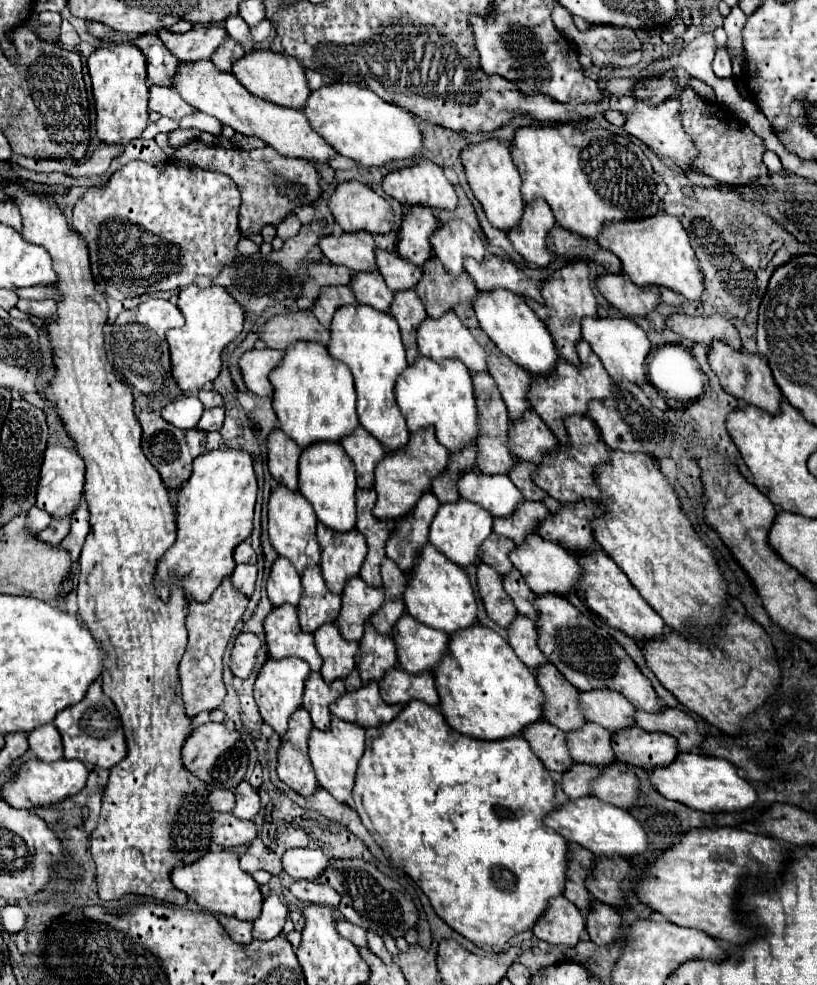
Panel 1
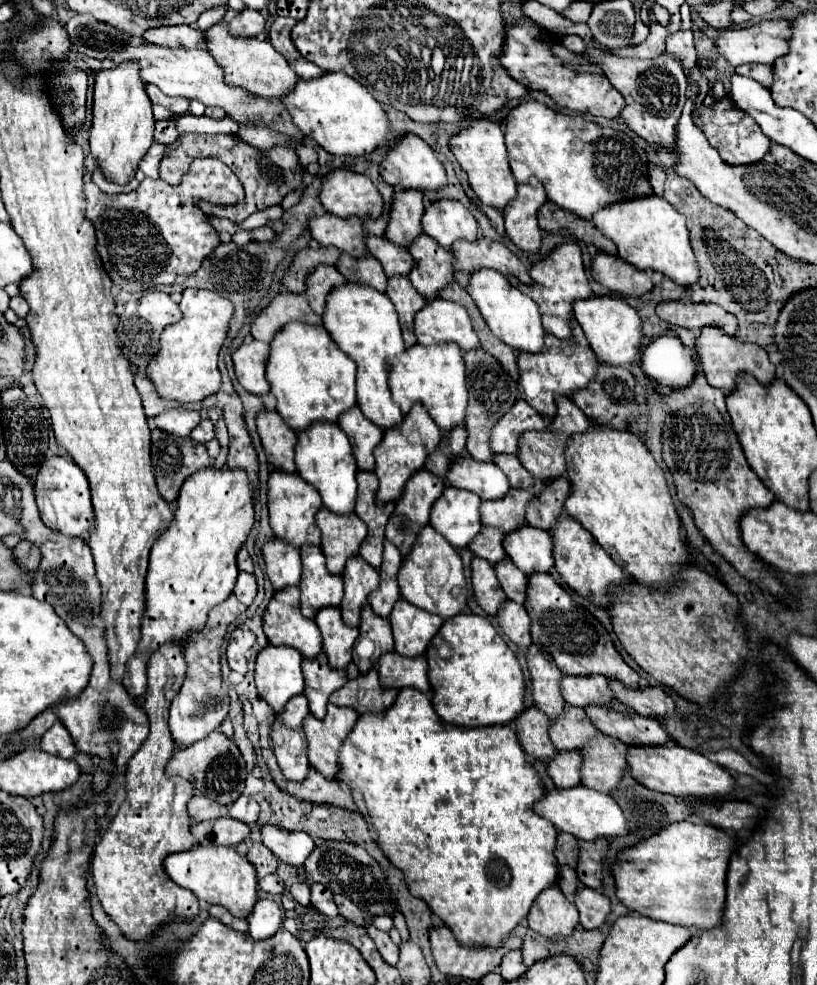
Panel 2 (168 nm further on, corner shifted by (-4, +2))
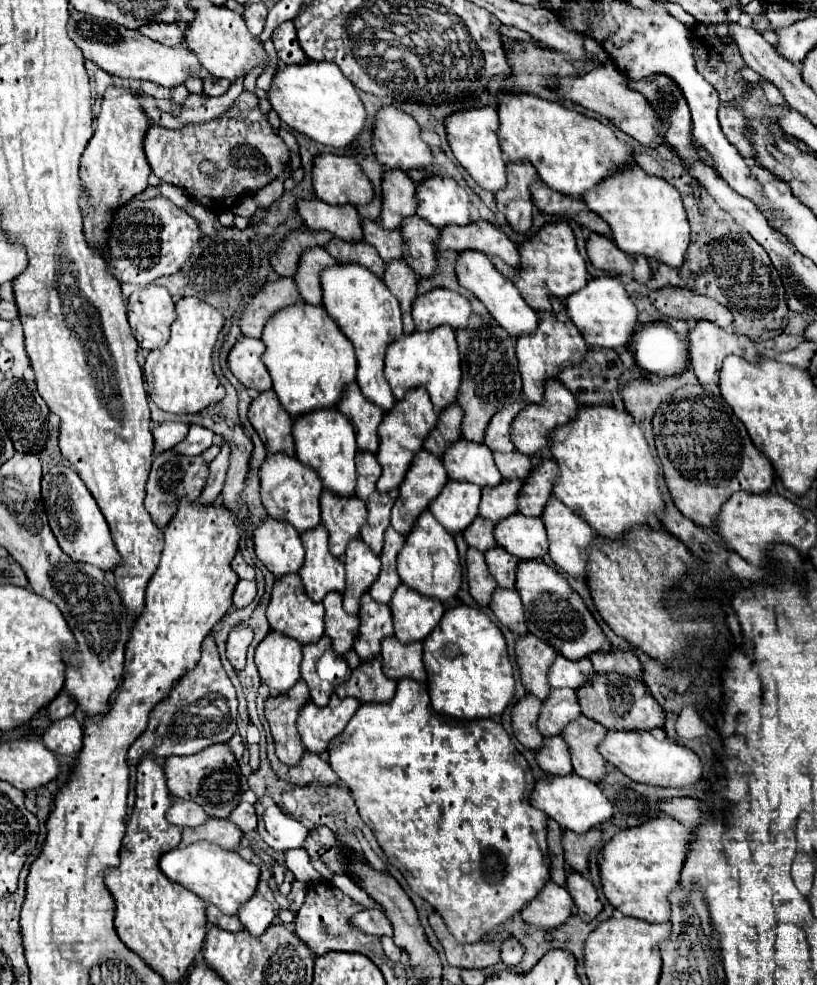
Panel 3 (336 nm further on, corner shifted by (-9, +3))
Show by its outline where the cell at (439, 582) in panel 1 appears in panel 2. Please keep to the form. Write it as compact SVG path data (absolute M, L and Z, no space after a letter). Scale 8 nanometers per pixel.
M429 524L419 532L413 550L403 558L397 582L405 600L431 614L439 614L443 620L457 616L467 604L467 584L463 576L461 558L457 550Z

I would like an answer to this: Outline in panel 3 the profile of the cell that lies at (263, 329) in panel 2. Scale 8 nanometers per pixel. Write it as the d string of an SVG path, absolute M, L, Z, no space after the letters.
M282 277L278 281L268 281L254 299L246 305L242 317L240 317L240 329L246 337L262 337L262 331L268 323L268 319L288 305L296 305L300 301L300 293L296 289L296 283L288 277Z

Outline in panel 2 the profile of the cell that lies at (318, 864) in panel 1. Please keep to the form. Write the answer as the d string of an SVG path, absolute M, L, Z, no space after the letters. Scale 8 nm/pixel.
M263 826L261 830L263 844L285 864L301 868L311 850L315 848L315 842L305 832L289 832L281 830L277 826Z

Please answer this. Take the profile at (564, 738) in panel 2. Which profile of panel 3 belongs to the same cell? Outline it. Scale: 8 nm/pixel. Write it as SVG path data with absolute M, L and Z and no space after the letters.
M552 689L548 699L542 703L540 719L538 719L538 731L544 737L556 737L562 735L564 727L576 717L580 717L580 703L576 697L576 691L572 689Z

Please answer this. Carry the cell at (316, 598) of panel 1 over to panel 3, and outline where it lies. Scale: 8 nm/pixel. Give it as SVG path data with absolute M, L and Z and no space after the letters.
M318 525L316 529L302 535L302 543L306 549L306 561L298 575L302 577L306 595L320 603L330 591L344 593L344 563L336 561L336 557L332 557L328 551L328 531Z

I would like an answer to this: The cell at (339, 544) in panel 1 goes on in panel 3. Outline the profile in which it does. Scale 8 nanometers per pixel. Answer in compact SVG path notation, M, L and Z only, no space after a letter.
M324 491L320 497L322 525L330 533L330 551L334 557L342 559L348 543L360 537L360 529L368 523L366 505L358 497L336 497Z

